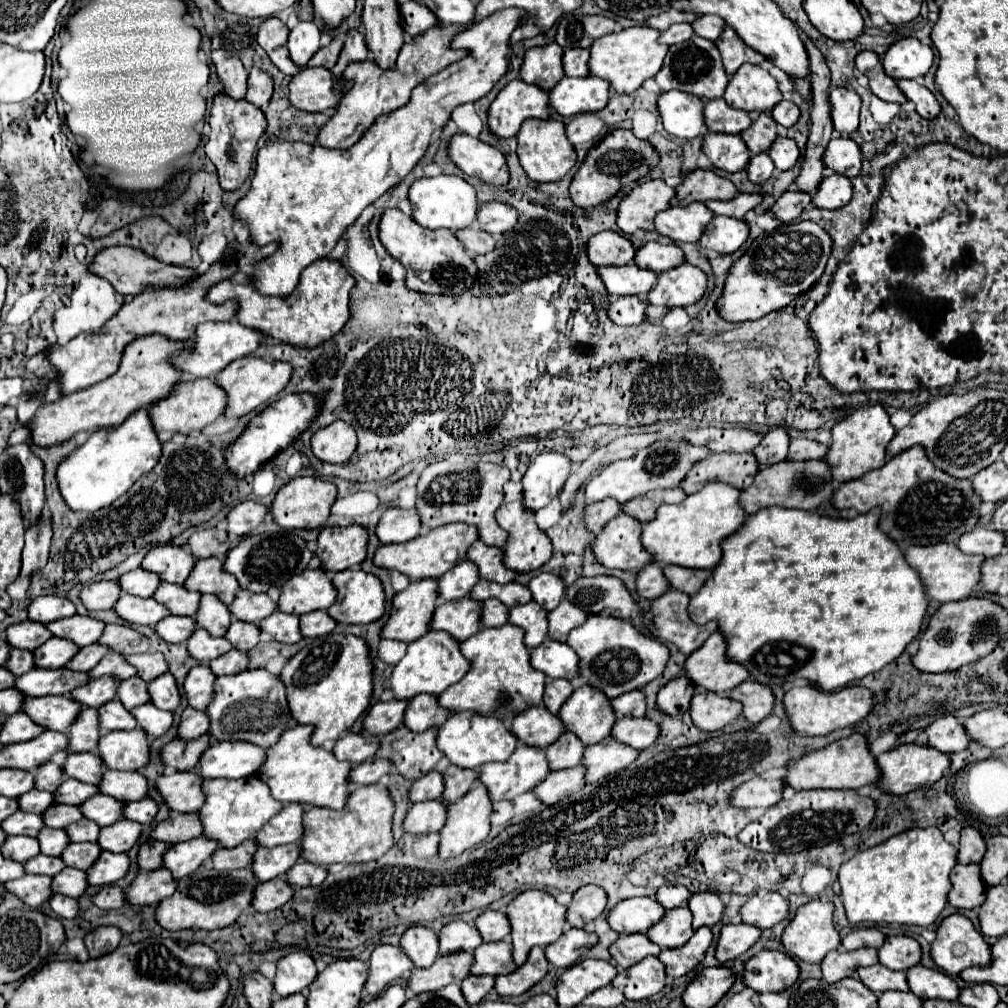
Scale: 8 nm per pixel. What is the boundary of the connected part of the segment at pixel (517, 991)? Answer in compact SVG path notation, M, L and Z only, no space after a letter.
M533 947L531 955L527 959L527 963L523 967L519 967L517 971L513 971L511 975L499 975L495 989L499 995L503 997L515 997L525 993L527 989L531 989L535 983L539 983L547 973L547 957L543 947Z

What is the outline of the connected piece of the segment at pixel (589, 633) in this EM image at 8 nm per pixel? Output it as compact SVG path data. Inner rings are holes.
M589 615L583 625L575 627L567 637L567 645L579 655L579 677L593 689L601 691L607 699L643 689L663 673L669 659L669 649L661 641L641 635L631 623L621 623L621 619L601 615Z

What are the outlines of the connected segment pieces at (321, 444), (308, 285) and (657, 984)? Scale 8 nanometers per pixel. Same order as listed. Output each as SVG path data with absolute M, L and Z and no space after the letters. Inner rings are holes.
M333 421L329 427L323 427L319 431L313 433L311 437L311 449L315 453L315 457L319 461L325 461L325 463L345 463L357 449L357 435L355 435L355 429L349 425L349 423L343 423L343 421Z
M323 257L303 269L297 289L287 297L261 295L255 289L251 275L235 273L231 279L217 283L209 291L209 299L215 303L237 299L239 301L239 311L237 311L239 323L247 327L255 327L267 333L269 337L279 339L289 345L315 347L319 343L329 341L335 333L339 333L345 321L349 319L349 291L353 285L355 285L355 279L347 273L341 261L331 261Z
M647 957L643 963L619 971L611 985L621 989L629 1001L651 999L665 987L665 965L657 957Z

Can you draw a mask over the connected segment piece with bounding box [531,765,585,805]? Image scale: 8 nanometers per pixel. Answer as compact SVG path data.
M573 767L567 771L551 771L537 787L531 791L537 795L537 799L545 805L555 805L569 795L577 793L579 787L583 787L583 767Z

